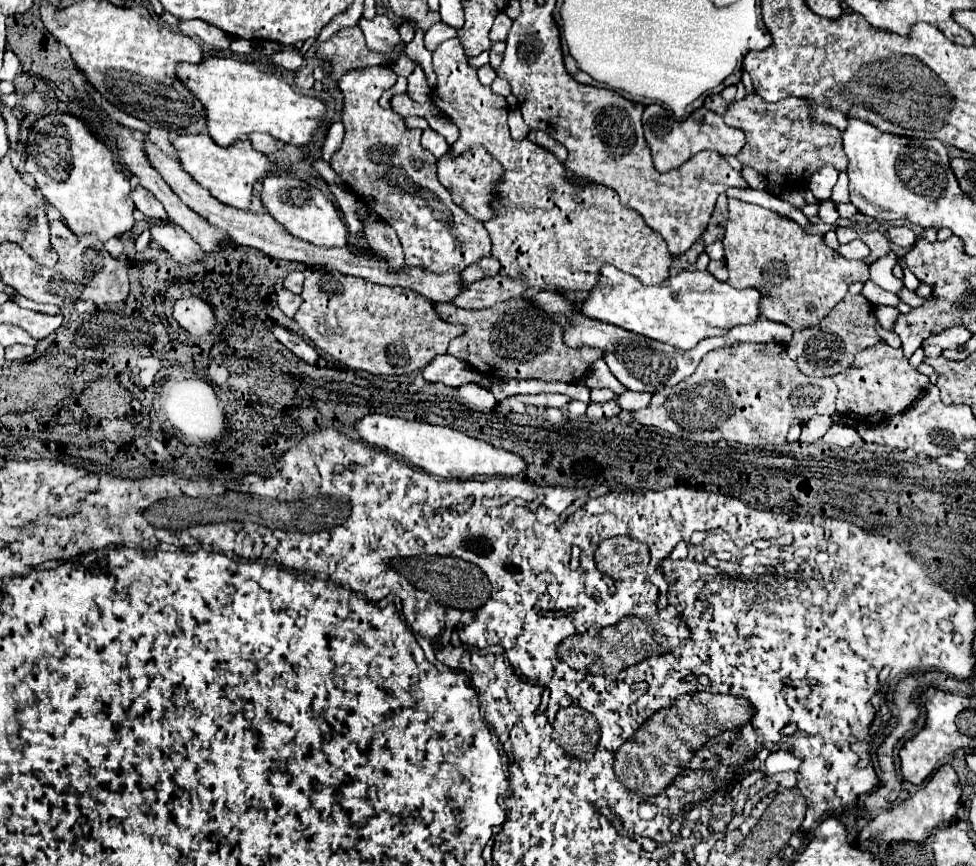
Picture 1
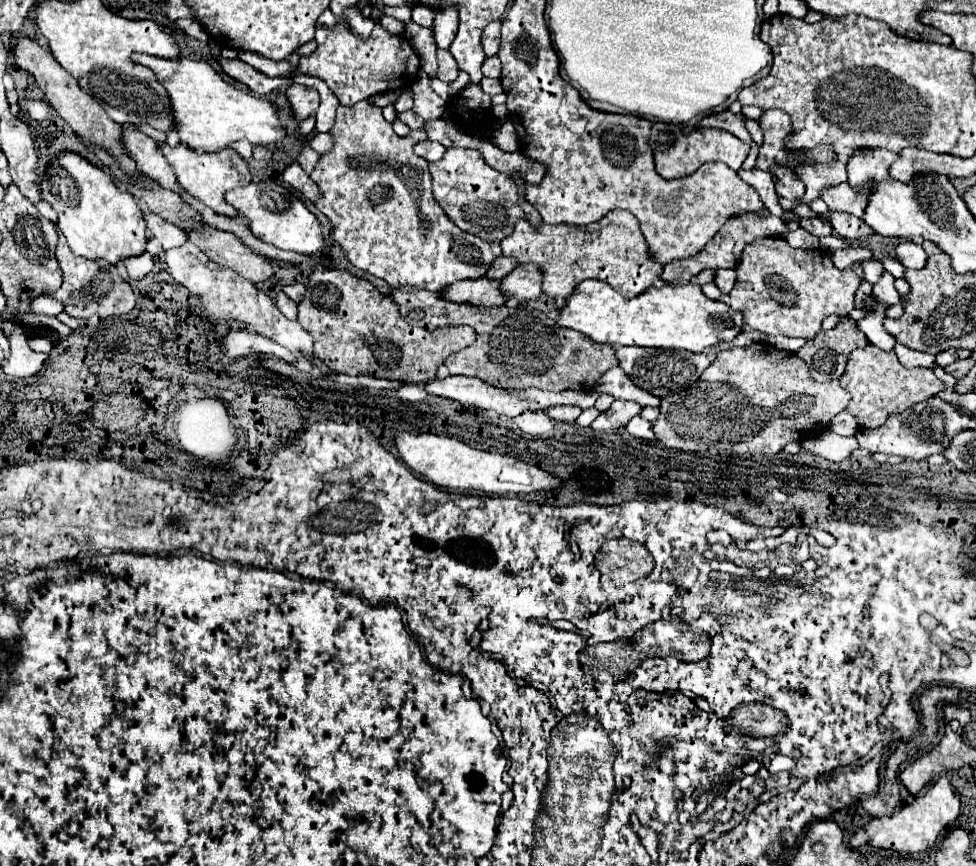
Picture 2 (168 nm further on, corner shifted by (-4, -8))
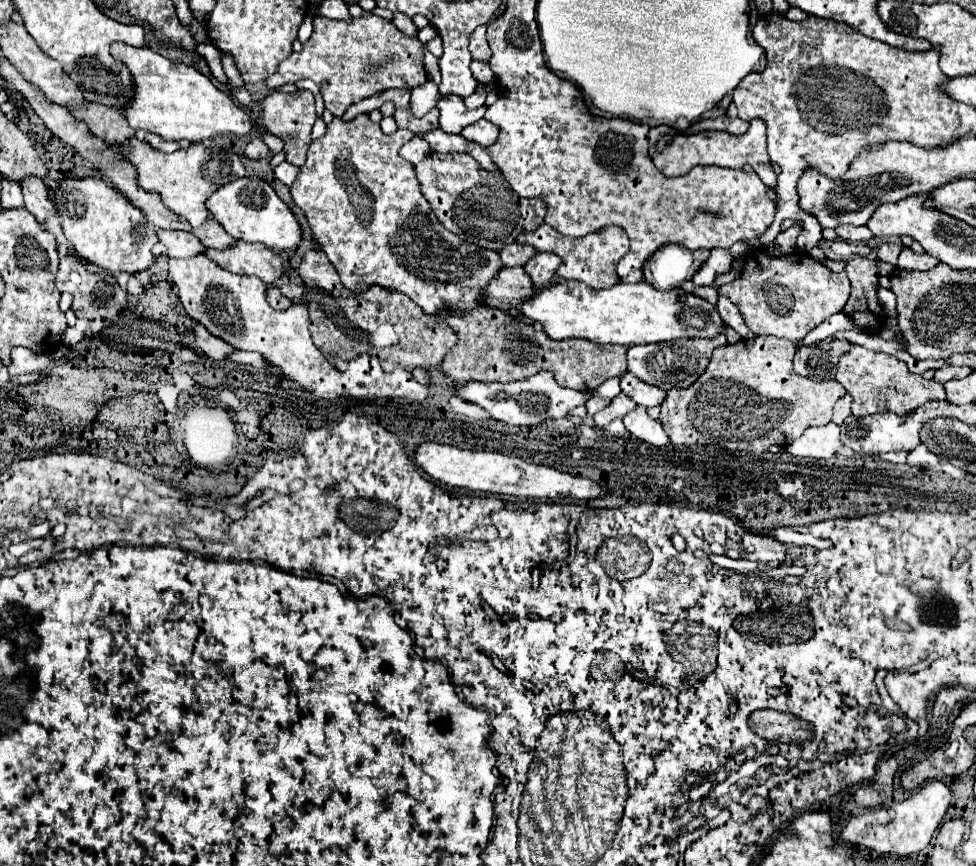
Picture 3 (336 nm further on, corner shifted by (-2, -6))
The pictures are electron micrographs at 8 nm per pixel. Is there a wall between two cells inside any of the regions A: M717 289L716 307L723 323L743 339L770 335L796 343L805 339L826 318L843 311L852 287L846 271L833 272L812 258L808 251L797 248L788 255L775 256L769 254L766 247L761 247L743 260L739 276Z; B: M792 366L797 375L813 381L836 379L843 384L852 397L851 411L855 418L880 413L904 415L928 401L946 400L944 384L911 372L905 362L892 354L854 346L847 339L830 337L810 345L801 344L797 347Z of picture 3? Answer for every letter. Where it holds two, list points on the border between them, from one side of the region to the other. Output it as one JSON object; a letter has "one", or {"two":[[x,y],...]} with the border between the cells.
{"A":{"two":[[718,295],[723,294],[738,309],[744,323],[755,335]]},"B":{"two":[[853,347],[849,348],[839,358],[834,375],[835,378]]}}

